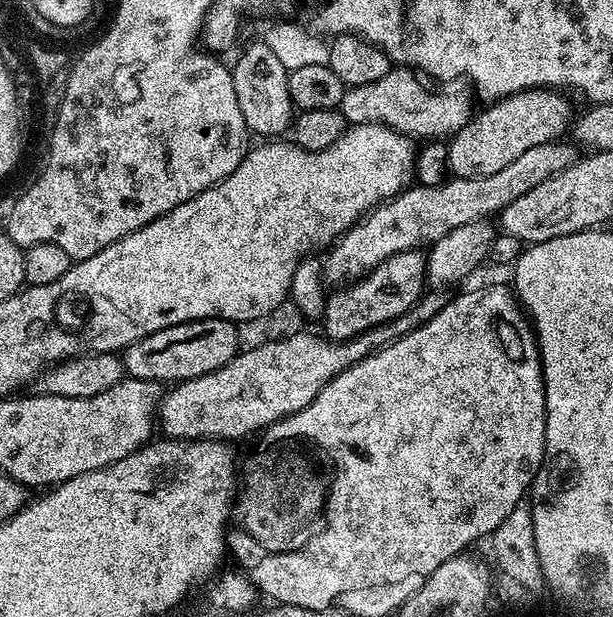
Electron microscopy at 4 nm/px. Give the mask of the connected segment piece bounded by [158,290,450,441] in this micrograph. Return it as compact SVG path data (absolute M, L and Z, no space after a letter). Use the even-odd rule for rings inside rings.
M428 290L421 296L420 301L406 314L394 318L385 324L379 324L373 328L367 328L364 332L357 332L354 338L349 340L330 340L323 334L311 336L308 332L296 332L293 336L284 336L281 340L268 340L249 352L241 351L226 366L214 370L210 374L202 374L193 380L181 380L175 386L163 393L158 409L158 428L165 437L170 440L223 440L229 437L241 437L250 435L261 428L270 426L314 402L318 398L318 390L326 386L342 370L362 362L371 352L377 352L388 344L393 344L398 338L402 338L407 332L413 332L418 326L430 322L438 310L448 305L450 296L444 290Z

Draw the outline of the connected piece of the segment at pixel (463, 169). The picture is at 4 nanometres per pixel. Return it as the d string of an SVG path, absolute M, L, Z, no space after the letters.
M527 88L525 92L489 103L481 112L479 109L468 124L447 141L449 173L456 178L498 174L498 170L510 166L510 162L526 154L526 150L559 141L574 119L567 98L551 88Z

